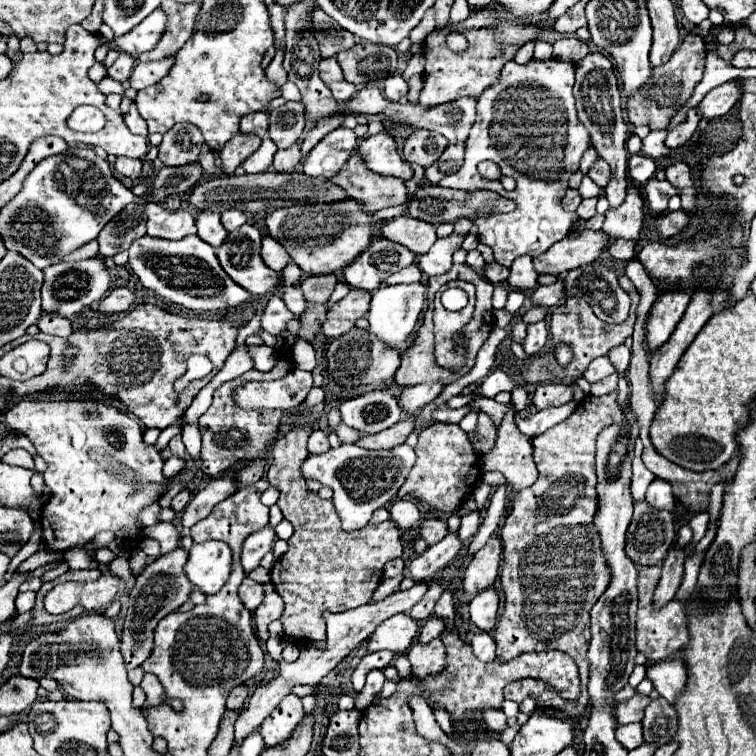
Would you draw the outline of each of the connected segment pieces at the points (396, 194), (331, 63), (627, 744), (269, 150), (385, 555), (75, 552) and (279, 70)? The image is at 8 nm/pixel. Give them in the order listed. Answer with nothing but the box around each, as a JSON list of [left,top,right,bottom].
[[331,153,407,213],[319,57,343,85],[615,723,643,751],[241,137,277,173],[267,421,403,645],[63,547,101,569],[267,43,287,87]]

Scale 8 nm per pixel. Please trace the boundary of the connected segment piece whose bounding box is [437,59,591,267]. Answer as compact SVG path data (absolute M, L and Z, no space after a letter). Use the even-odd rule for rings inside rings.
M531 59L525 65L517 65L515 61L507 61L501 71L501 81L491 89L485 89L477 99L477 119L467 139L463 167L437 183L467 193L489 189L517 201L513 213L493 213L489 221L475 219L479 241L493 249L499 265L511 267L521 255L537 257L545 253L553 243L567 237L577 221L577 213L565 211L561 199L569 189L569 177L579 169L579 161L591 139L575 113L575 99L571 93L573 83L575 67L571 63ZM481 159L493 159L503 175L511 175L517 181L517 187L505 191L501 181L487 181L481 175L475 175L475 167Z

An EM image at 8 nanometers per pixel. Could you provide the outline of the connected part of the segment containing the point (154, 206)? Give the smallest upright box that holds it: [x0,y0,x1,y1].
[147,203,197,239]

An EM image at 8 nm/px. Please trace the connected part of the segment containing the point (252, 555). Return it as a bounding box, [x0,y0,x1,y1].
[241,525,275,575]

